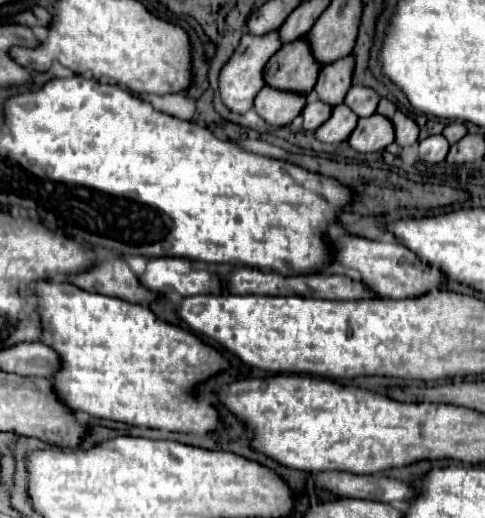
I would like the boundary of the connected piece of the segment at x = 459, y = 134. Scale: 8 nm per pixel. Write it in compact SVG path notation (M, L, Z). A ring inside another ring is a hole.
M454 121L454 123L446 125L446 129L442 131L442 135L448 139L448 143L456 143L456 141L460 141L466 133L468 133L468 131L466 131L466 127L464 127L462 123L458 123L458 121Z

